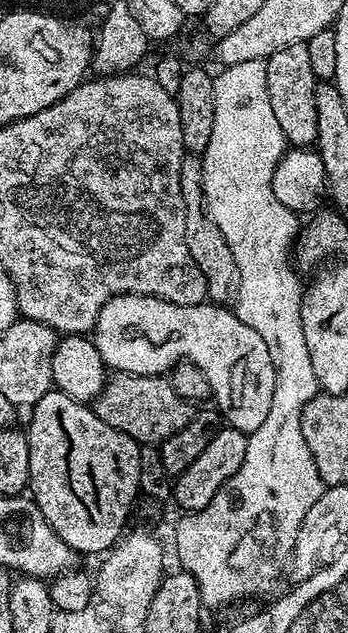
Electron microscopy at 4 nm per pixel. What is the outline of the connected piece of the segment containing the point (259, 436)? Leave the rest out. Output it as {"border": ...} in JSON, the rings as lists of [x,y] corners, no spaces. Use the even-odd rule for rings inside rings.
{"border":[[[262,60],[237,62],[226,65],[223,73],[214,77],[216,109],[213,134],[208,148],[201,153],[203,163],[203,188],[206,210],[225,236],[236,263],[237,298],[239,305],[233,311],[269,346],[269,358],[273,358],[275,389],[269,415],[257,430],[247,437],[245,462],[213,494],[213,502],[199,512],[180,515],[175,528],[175,552],[179,555],[178,567],[193,574],[199,592],[207,588],[219,588],[219,592],[207,592],[204,605],[215,596],[227,596],[223,588],[231,584],[227,576],[227,560],[231,560],[231,548],[239,540],[239,532],[251,528],[251,500],[263,500],[267,516],[275,520],[281,531],[292,521],[301,518],[321,498],[325,485],[309,446],[305,446],[305,434],[301,434],[301,414],[314,396],[320,395],[317,374],[313,374],[313,358],[309,358],[309,346],[305,346],[305,330],[301,330],[301,302],[305,291],[304,281],[292,264],[293,245],[301,229],[301,220],[290,212],[273,194],[273,174],[285,151],[281,126],[273,115],[269,102],[269,90],[265,82],[266,63]]]}

